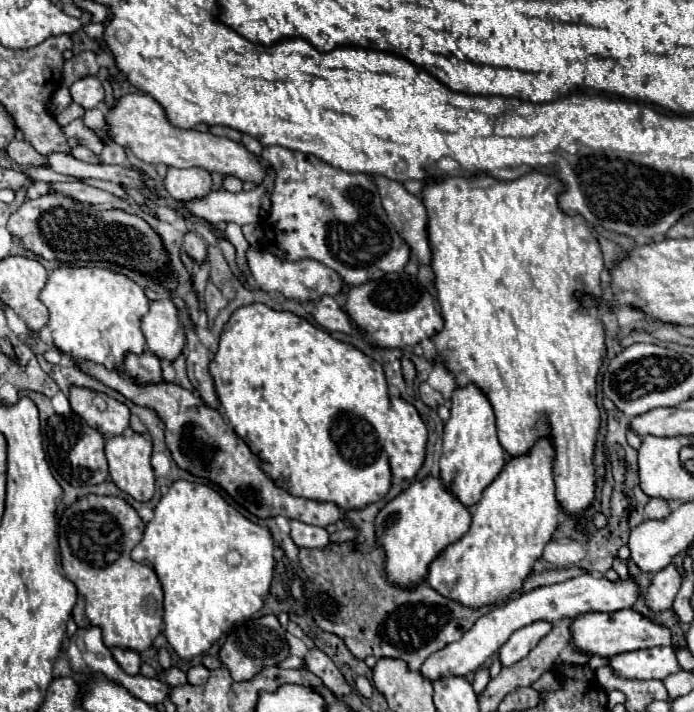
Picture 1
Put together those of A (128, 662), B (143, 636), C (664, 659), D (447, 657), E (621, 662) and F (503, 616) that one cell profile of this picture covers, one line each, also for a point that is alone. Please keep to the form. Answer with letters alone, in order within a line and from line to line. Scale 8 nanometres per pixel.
A
B
C E
D F

